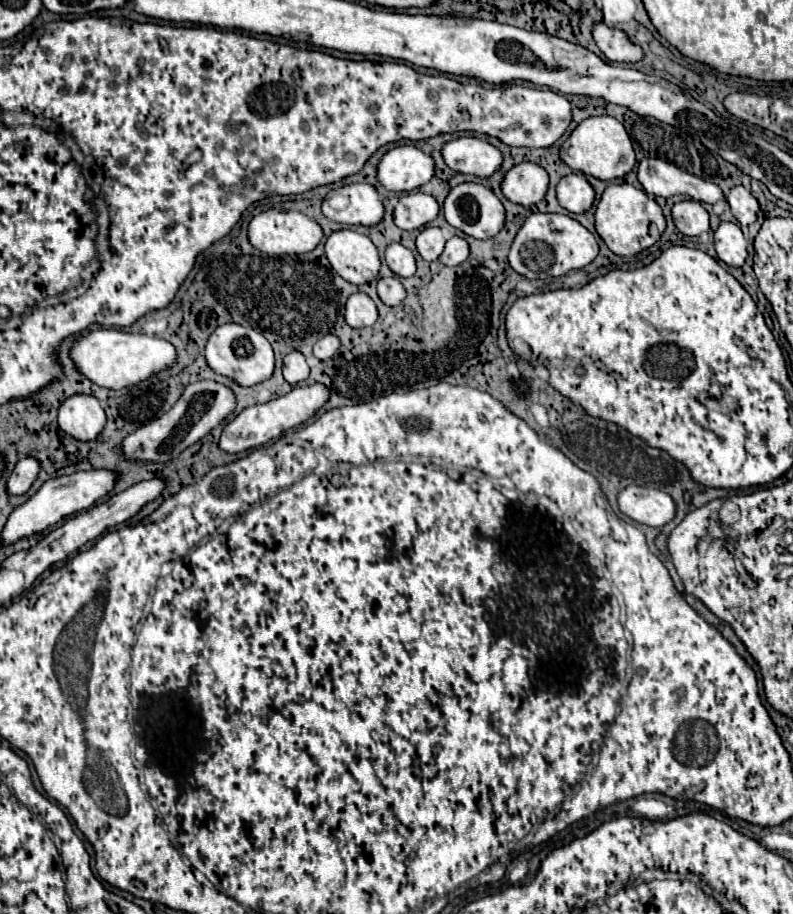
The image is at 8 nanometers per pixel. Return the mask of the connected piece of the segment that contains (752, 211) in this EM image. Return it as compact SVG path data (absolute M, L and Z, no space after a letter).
M742 185L732 187L726 201L730 203L732 215L738 219L740 225L750 225L750 223L756 221L760 205L758 205L758 201L752 197L752 193L748 189L744 189Z

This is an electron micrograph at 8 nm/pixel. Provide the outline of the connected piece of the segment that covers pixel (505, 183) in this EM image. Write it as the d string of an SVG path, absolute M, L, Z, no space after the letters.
M516 163L504 173L500 189L508 201L530 207L544 199L548 191L548 173L536 163Z

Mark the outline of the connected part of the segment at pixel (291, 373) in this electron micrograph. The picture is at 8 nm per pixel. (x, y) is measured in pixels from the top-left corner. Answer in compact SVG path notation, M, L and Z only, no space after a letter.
M292 351L284 357L284 379L290 385L306 381L308 375L310 375L310 367L306 363L306 357L300 351Z

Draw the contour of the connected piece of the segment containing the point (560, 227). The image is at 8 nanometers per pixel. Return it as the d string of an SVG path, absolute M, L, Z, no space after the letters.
M532 213L516 233L508 261L514 271L528 279L546 279L564 275L572 269L582 269L598 257L596 237L576 219L558 213Z

